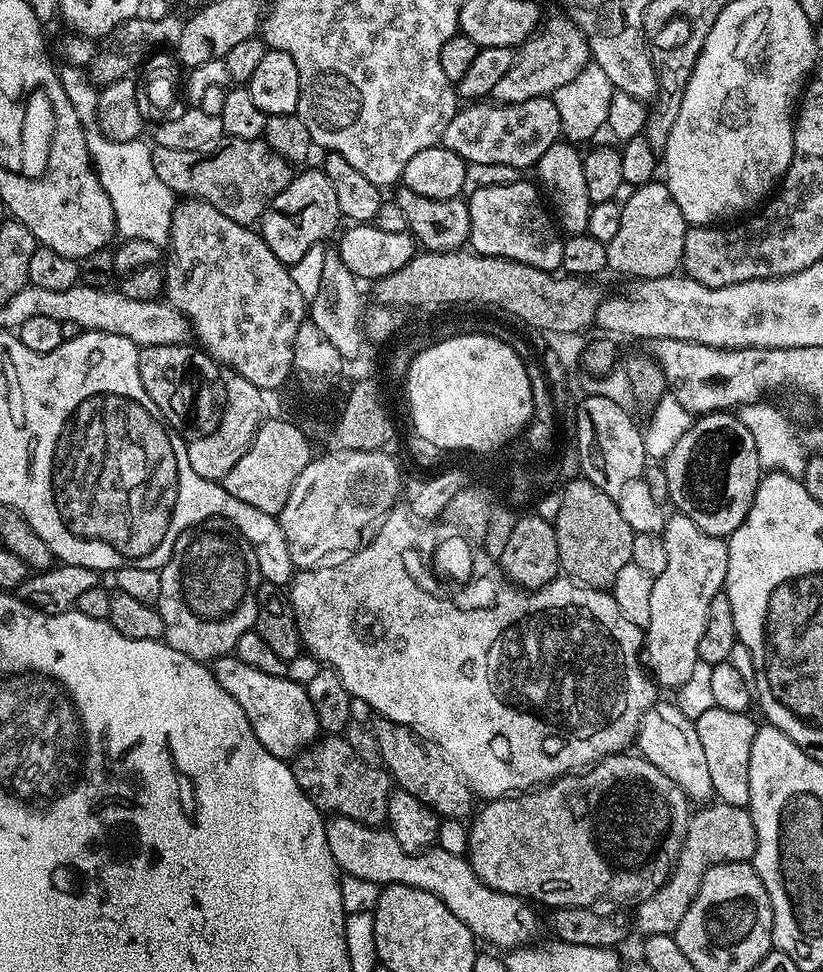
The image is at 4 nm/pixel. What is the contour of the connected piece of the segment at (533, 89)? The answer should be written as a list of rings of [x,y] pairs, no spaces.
[[[559,14],[543,21],[542,27],[533,33],[515,53],[510,70],[494,82],[493,101],[501,104],[526,102],[530,98],[549,97],[555,90],[568,84],[591,61],[591,52],[584,33],[567,15]]]

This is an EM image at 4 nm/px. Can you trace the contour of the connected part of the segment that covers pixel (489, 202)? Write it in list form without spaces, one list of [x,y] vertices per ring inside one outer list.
[[[516,178],[511,184],[475,189],[469,195],[472,197],[466,200],[470,210],[468,244],[471,251],[480,256],[506,258],[555,273],[562,262],[565,237],[550,215],[537,185],[532,184],[523,184],[520,178]]]

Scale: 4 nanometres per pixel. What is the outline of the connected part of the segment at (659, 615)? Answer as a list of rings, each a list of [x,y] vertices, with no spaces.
[[[673,511],[664,521],[662,535],[636,533],[632,547],[632,563],[646,570],[646,574],[654,578],[650,592],[650,626],[643,629],[642,656],[646,661],[647,671],[661,689],[677,690],[691,677],[695,664],[700,660],[698,642],[702,642],[702,633],[706,630],[706,618],[710,615],[710,602],[718,593],[725,591],[724,579],[728,565],[727,539],[714,534],[706,534],[702,526],[690,522],[690,518],[686,518],[681,512]]]

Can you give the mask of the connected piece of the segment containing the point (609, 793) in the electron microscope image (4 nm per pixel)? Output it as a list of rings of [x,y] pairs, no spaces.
[[[617,752],[579,774],[561,776],[523,794],[487,801],[485,808],[471,817],[468,829],[466,859],[474,874],[502,894],[545,904],[548,910],[586,908],[595,905],[599,896],[633,896],[633,901],[639,902],[654,895],[669,880],[688,838],[690,801],[682,786],[666,778],[658,766],[639,754],[628,755],[632,754]]]

